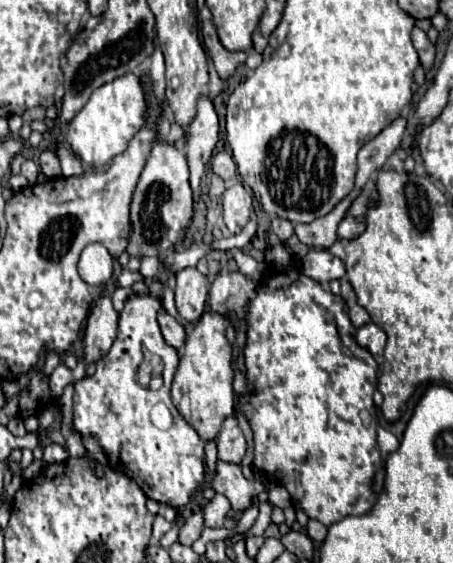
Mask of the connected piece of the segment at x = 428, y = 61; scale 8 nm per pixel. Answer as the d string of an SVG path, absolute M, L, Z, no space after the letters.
M414 28L412 30L412 44L420 56L420 64L428 70L432 64L434 64L434 56L436 56L436 50L434 50L434 44L428 40L426 32L420 30L420 28Z

